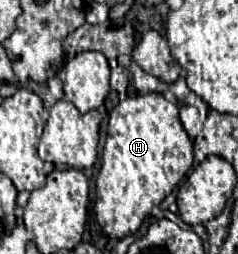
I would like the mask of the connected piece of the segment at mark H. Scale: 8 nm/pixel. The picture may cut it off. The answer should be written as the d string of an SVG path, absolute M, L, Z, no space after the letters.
M117 66L111 69L110 88L123 102L119 102L109 114L109 130L103 148L103 164L97 176L95 202L97 222L107 238L137 234L143 220L151 214L151 208L159 206L163 198L171 194L193 164L193 142L179 120L179 106L157 92L127 98L129 81L126 68Z

